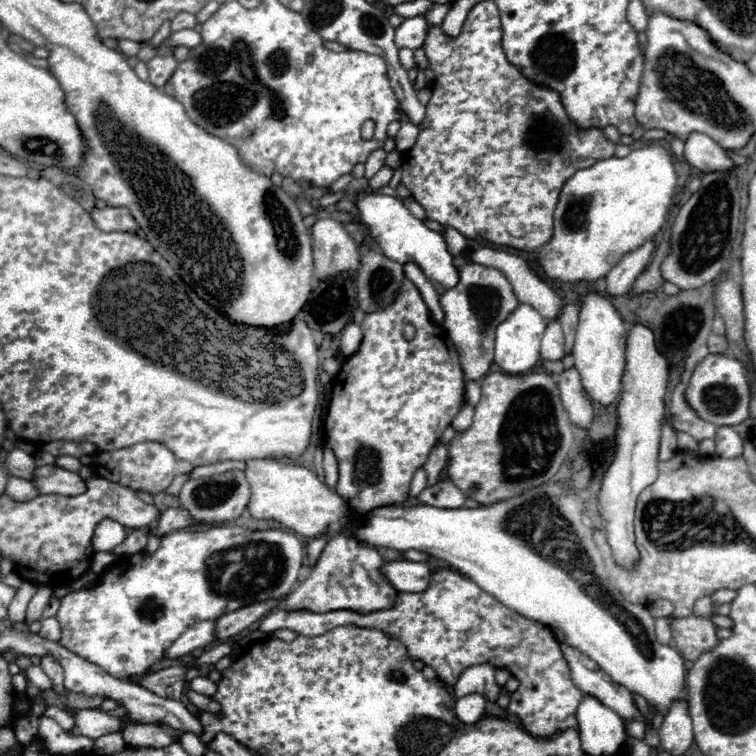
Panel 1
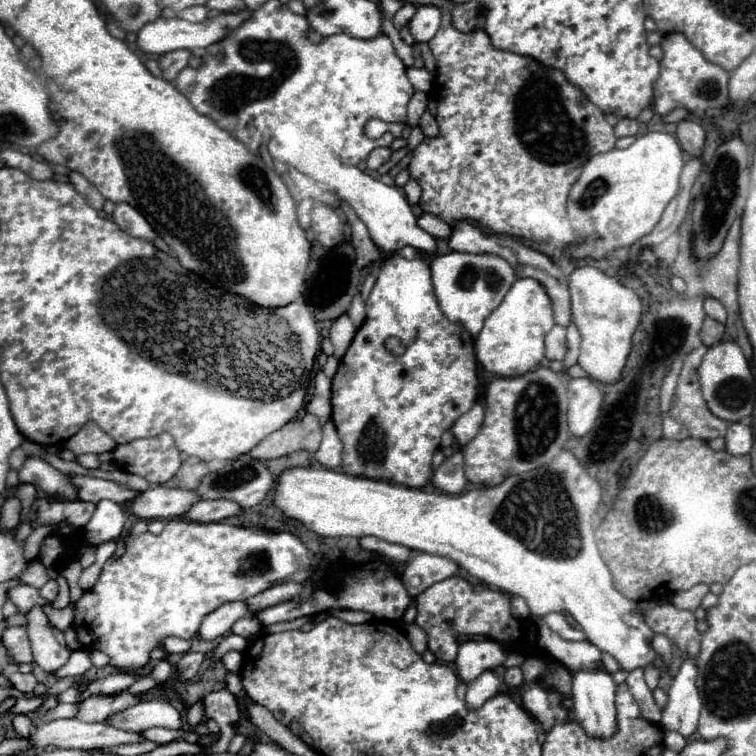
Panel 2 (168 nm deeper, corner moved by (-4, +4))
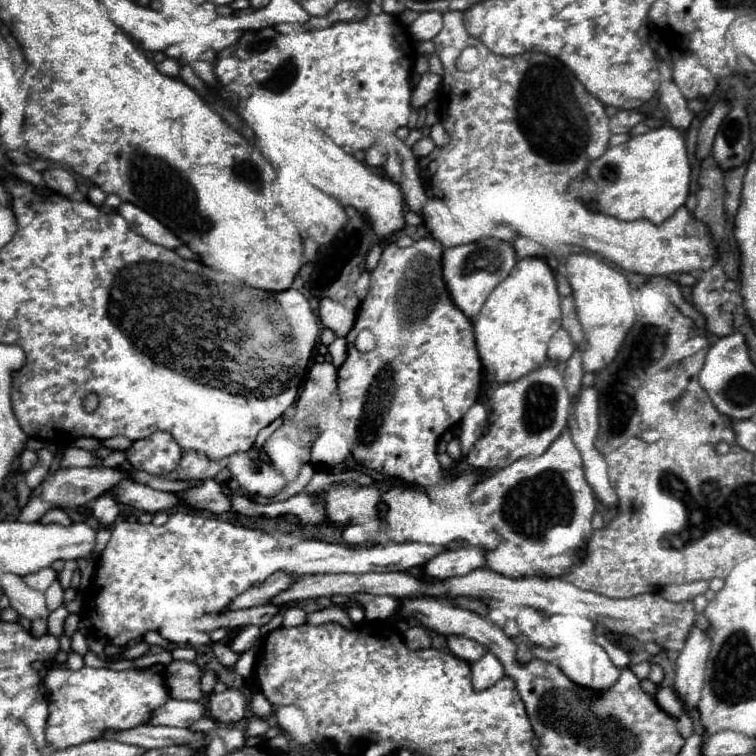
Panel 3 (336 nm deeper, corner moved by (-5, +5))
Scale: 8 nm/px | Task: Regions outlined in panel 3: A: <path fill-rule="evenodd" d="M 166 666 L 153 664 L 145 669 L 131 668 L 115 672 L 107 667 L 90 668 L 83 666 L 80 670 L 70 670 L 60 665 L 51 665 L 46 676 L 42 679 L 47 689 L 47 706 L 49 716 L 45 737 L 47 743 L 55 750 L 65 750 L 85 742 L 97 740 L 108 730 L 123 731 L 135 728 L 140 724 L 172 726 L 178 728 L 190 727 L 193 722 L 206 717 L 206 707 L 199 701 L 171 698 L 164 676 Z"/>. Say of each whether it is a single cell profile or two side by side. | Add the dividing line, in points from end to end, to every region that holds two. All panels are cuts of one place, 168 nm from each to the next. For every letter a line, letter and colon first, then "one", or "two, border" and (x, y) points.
A: two, border (171, 698), (151, 715), (150, 722)

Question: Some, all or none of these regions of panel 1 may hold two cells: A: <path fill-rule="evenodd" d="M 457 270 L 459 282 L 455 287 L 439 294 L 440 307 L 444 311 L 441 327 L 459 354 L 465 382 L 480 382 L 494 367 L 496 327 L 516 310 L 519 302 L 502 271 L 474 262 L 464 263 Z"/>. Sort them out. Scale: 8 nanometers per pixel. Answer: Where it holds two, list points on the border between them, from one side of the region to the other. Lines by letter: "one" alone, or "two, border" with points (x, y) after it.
A: one

